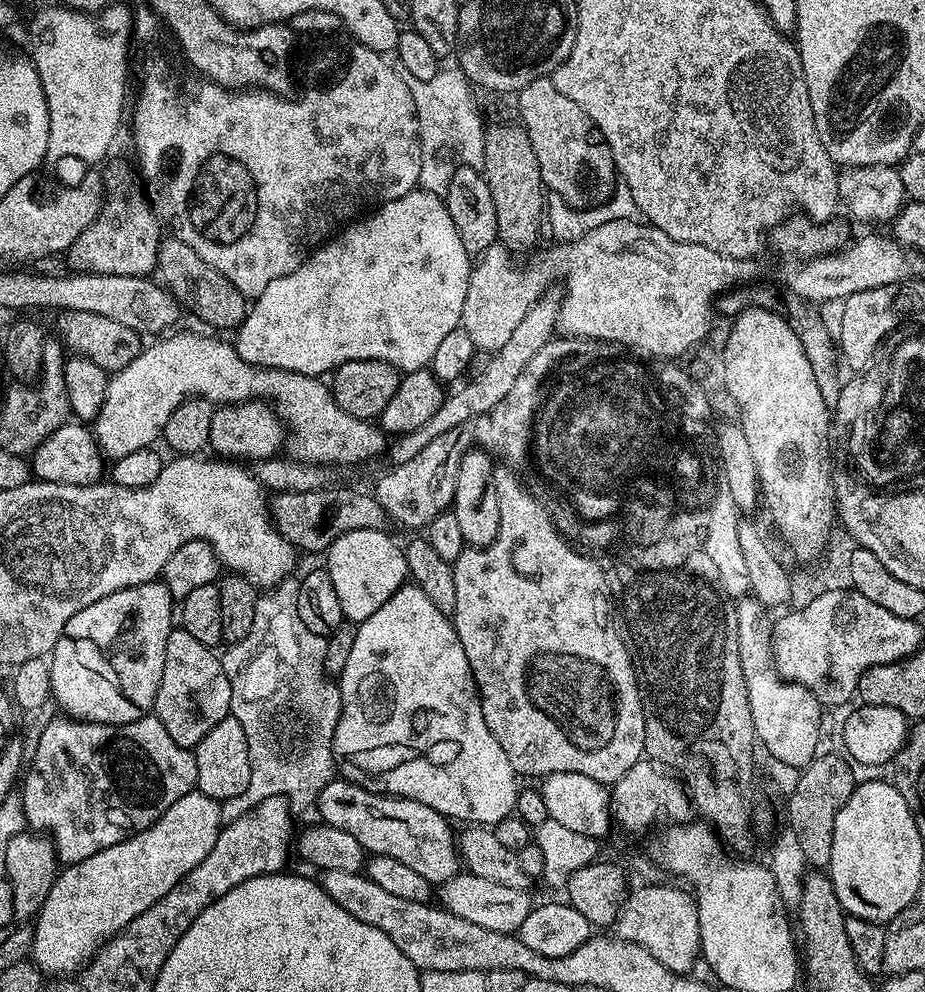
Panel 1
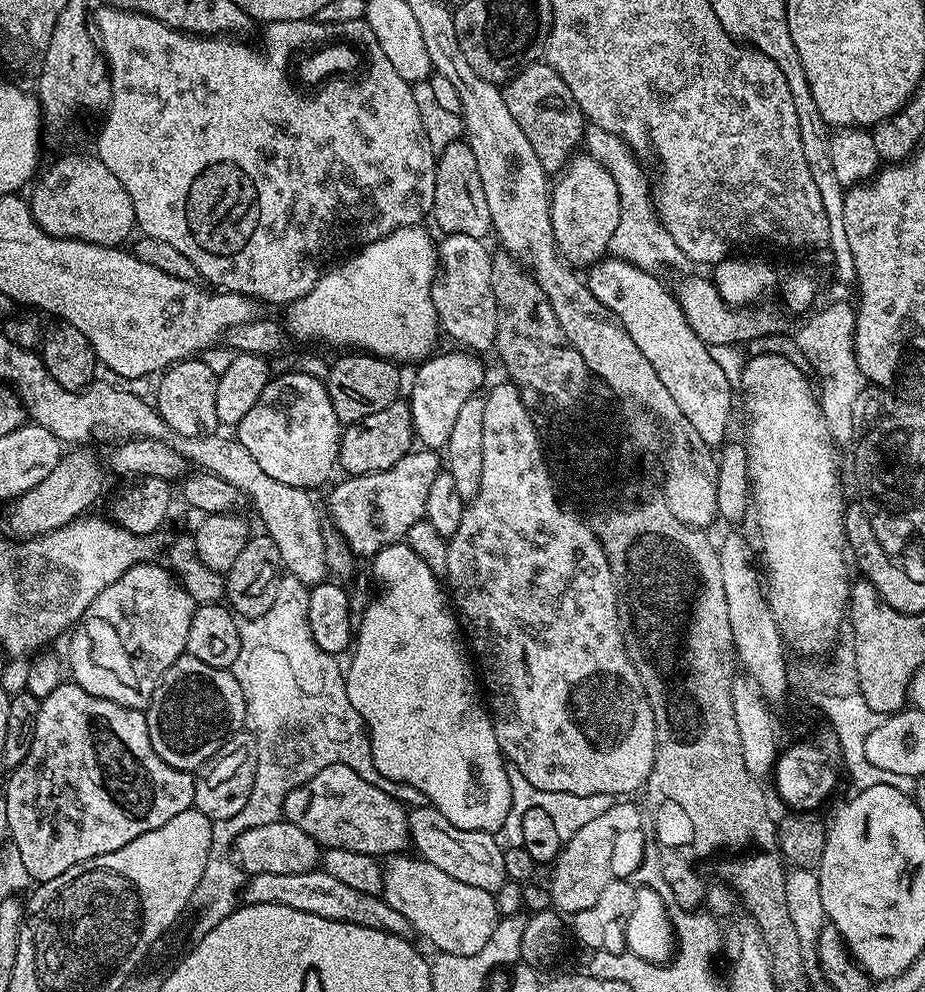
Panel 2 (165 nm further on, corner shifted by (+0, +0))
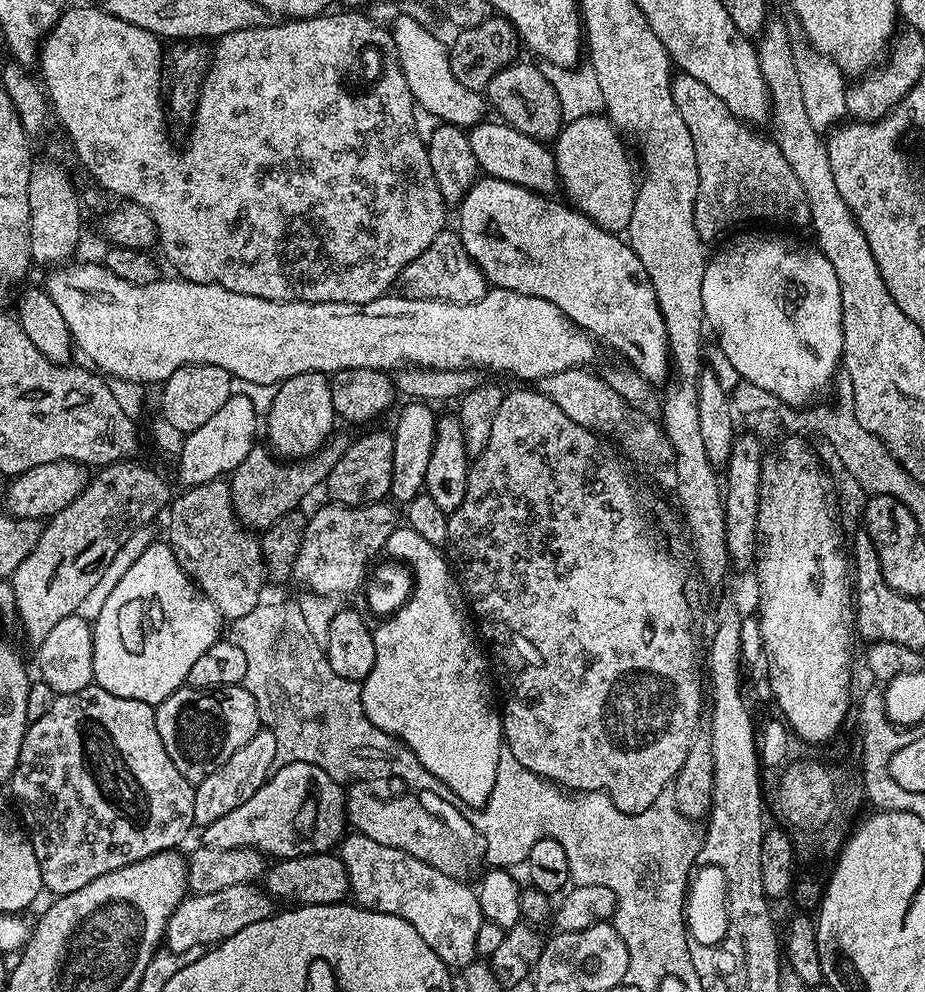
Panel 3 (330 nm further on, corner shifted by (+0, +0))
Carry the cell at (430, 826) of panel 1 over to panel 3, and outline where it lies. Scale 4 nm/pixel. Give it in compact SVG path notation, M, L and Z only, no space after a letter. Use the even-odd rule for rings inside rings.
M281 764L258 794L218 822L203 825L203 843L222 850L257 848L265 857L282 860L311 852L332 852L346 835L345 795L341 781L316 764Z

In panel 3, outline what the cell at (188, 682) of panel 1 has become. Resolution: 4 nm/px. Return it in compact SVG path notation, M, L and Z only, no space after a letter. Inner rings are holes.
M223 684L221 688L193 688L185 686L174 690L170 698L155 705L158 735L162 738L162 746L166 746L166 754L170 754L170 762L178 766L178 774L193 782L205 780L218 766L230 762L234 750L242 750L250 738L260 731L260 715L254 702L254 694L244 684Z

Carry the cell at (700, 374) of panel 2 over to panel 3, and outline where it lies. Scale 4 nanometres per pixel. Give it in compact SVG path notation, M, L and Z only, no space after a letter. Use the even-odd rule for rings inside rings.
M493 176L477 179L458 206L458 235L466 254L482 270L489 285L534 298L546 298L546 302L558 306L576 327L583 328L601 345L617 348L628 359L625 361L649 384L663 385L670 376L666 322L658 310L654 286L642 262L638 262L638 254L634 254L627 239L602 230L590 217L583 216L567 203L559 204L552 199L556 198L514 182L502 182Z

